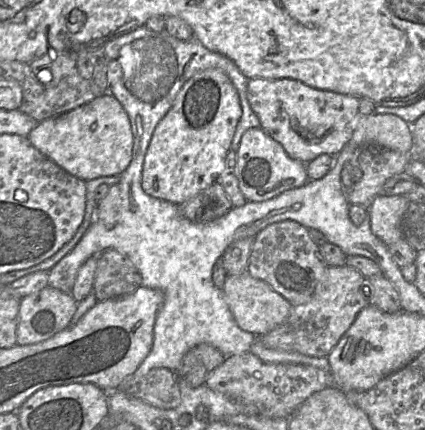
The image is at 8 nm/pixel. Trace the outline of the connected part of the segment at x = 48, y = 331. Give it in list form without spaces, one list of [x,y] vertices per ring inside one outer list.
[[[46,286],[21,299],[16,344],[45,341],[65,329],[78,302],[71,293]]]

